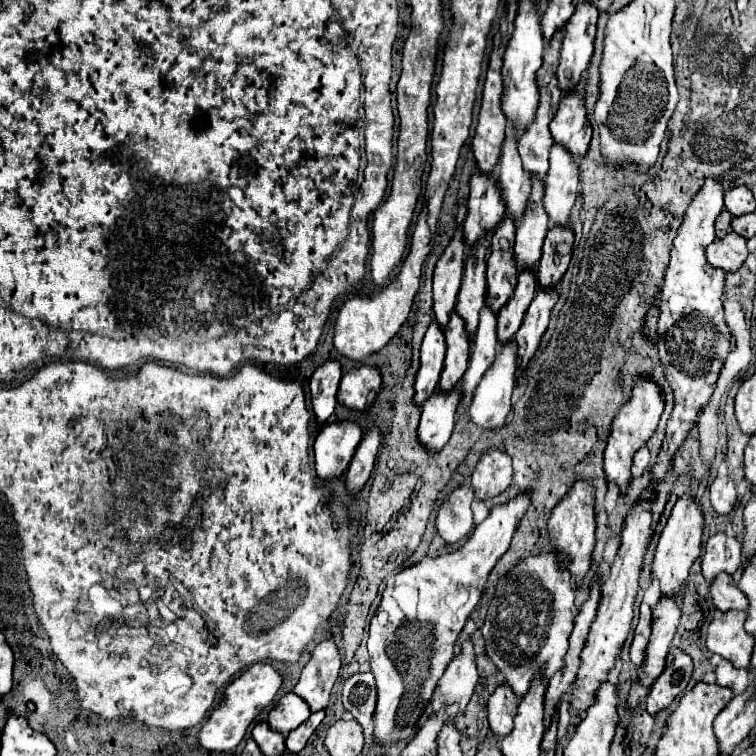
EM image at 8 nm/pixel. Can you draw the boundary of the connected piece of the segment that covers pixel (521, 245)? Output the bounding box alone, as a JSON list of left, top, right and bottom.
[515,177,549,267]

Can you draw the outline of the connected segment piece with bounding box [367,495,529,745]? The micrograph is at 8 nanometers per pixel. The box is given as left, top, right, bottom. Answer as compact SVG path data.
M525 495L493 507L489 517L475 527L461 549L425 557L417 565L397 573L385 587L367 639L369 665L379 693L377 711L373 715L375 741L387 745L415 733L417 721L453 657L457 637L481 599L487 575L509 549L511 537L527 507L529 501Z

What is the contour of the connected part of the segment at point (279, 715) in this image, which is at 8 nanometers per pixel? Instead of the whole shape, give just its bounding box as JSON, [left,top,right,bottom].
[267,693,309,735]

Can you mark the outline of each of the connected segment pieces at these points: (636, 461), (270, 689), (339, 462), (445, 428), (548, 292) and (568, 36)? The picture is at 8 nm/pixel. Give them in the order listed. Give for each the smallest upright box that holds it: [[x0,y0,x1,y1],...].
[[631,447,649,477],[197,663,283,751],[313,421,363,479],[419,389,461,451],[515,289,557,367],[557,1,599,89]]

